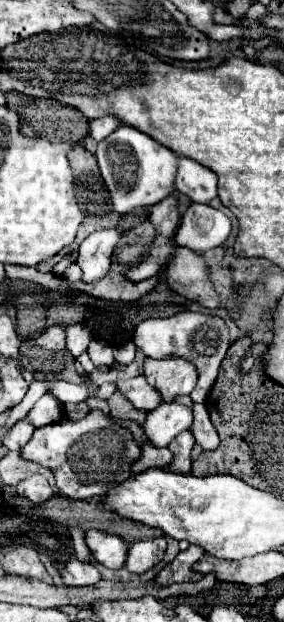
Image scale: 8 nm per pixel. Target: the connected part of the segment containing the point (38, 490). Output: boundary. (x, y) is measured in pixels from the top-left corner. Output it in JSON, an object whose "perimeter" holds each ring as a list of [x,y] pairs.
{"perimeter":[[[32,474],[28,476],[26,480],[22,480],[18,486],[16,486],[16,492],[20,496],[26,496],[28,500],[32,500],[34,504],[42,504],[46,502],[50,496],[54,496],[48,480],[42,476],[42,474]]]}

